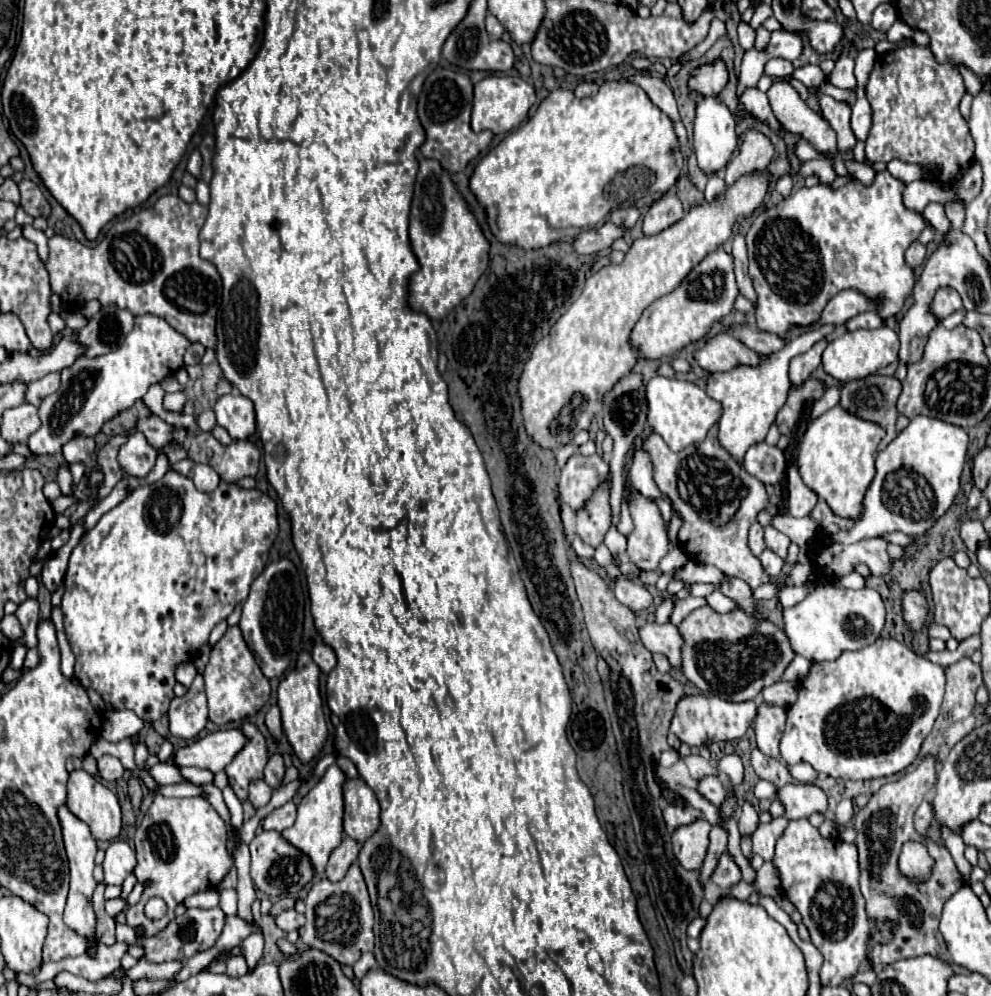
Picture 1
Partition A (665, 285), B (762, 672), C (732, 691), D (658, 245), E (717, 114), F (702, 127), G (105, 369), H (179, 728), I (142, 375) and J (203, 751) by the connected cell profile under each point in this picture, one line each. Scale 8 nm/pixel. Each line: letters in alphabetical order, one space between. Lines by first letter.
A D
B C
E F
G I
H
J

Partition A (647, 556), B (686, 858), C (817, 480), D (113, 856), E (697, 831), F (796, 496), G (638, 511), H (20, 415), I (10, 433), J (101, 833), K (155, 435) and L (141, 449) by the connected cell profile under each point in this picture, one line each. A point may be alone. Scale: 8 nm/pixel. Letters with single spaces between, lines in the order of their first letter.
A G
B E
C
D
F
H I
J
K
L

